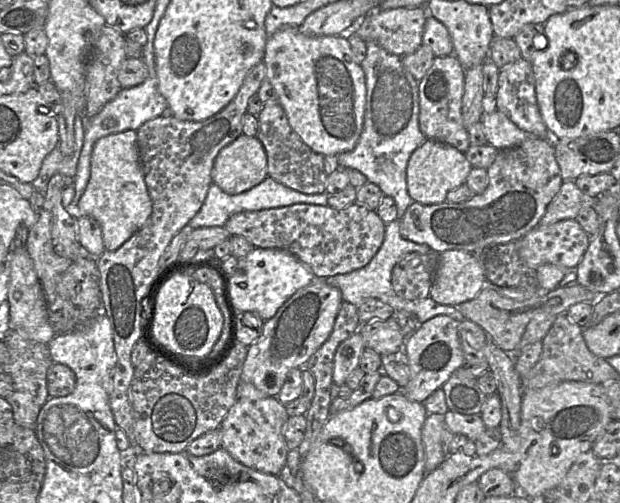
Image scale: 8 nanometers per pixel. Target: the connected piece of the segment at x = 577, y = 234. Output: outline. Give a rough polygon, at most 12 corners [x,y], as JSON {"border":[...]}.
{"border":[[576,219],[538,223],[516,242],[530,268],[575,269],[590,236]]}

